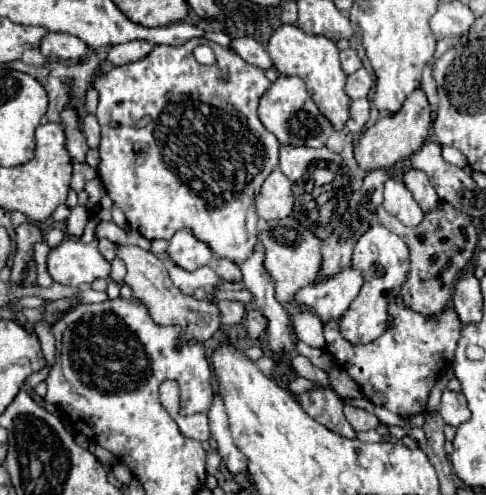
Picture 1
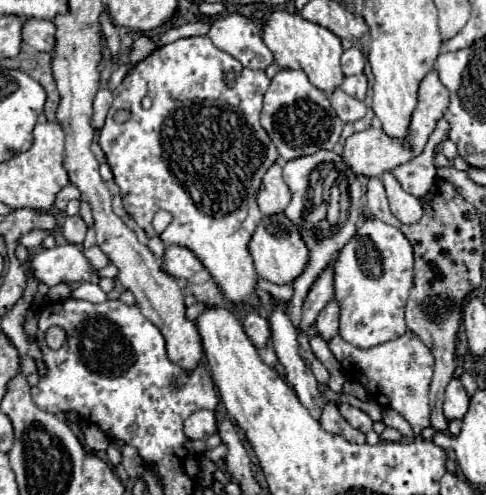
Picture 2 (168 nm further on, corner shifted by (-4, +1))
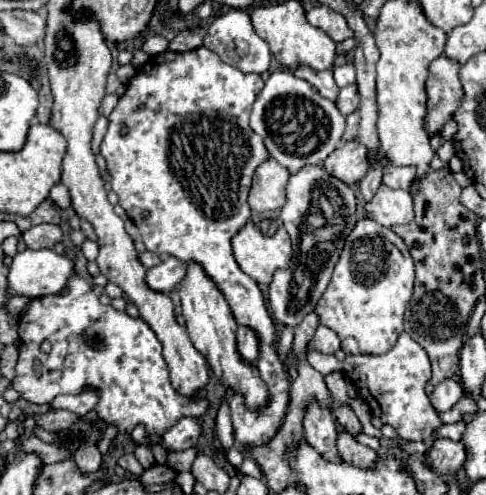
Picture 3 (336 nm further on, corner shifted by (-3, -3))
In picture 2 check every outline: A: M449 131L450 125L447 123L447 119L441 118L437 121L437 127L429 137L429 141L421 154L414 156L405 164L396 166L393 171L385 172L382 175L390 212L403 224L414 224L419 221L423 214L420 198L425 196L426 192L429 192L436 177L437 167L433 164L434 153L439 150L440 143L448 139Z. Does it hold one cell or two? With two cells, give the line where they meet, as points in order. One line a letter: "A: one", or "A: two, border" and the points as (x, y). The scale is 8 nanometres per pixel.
A: two, border (392, 171), (392, 175), (397, 182), (408, 193), (419, 198)

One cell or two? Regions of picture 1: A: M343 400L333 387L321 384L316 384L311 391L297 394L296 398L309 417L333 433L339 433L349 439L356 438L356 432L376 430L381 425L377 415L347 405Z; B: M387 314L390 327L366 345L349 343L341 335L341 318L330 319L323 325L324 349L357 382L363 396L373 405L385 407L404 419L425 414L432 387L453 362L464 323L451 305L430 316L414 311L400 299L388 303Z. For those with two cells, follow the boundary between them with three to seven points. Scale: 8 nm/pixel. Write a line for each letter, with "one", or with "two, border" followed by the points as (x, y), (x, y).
A: two, border (346, 404), (343, 407), (345, 420), (356, 431)
B: one

